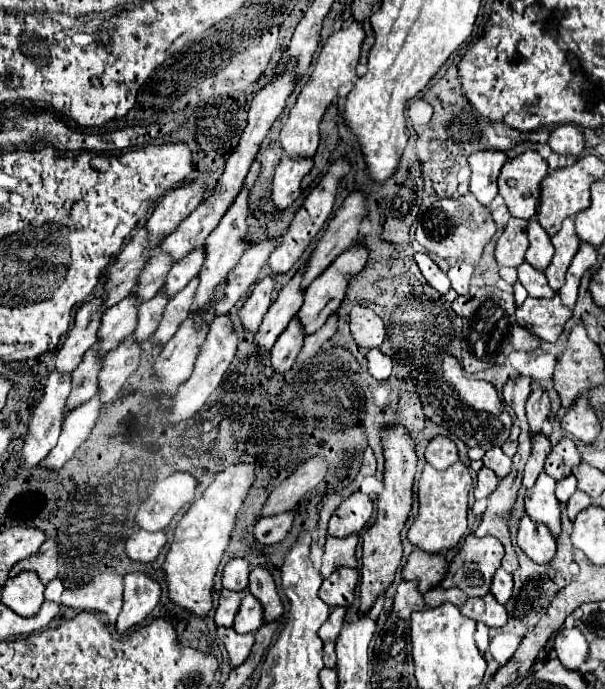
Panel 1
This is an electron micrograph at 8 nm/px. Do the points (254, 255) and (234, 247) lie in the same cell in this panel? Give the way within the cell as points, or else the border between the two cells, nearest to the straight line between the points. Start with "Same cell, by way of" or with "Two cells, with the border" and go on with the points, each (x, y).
Two cells, with the border (226, 280), (229, 272), (238, 264), (248, 245)

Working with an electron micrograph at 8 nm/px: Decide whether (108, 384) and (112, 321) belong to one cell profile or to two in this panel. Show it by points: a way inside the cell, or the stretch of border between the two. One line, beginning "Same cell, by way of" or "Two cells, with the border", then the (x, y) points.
Two cells, with the border (102, 358), (108, 355), (110, 351), (113, 351), (113, 348), (120, 345), (121, 340), (134, 333)

